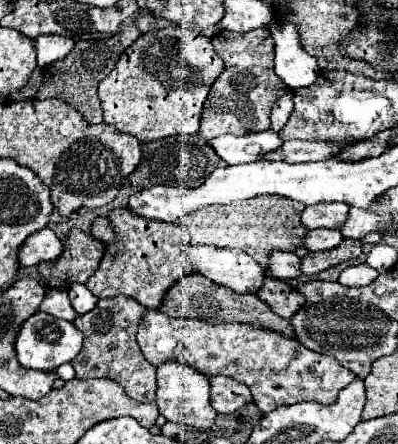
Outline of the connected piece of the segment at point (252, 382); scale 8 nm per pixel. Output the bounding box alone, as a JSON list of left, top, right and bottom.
[137,310,355,412]

